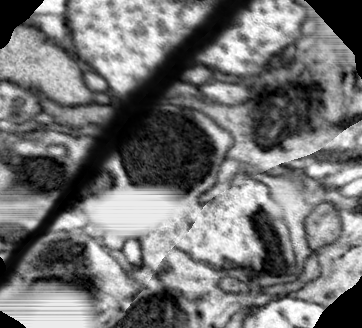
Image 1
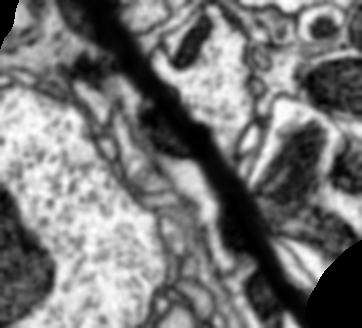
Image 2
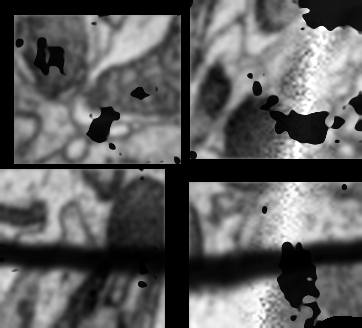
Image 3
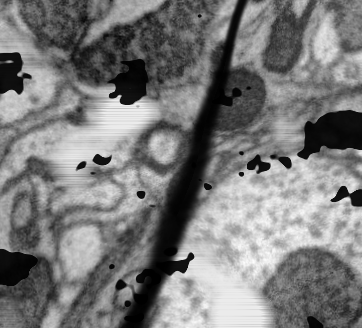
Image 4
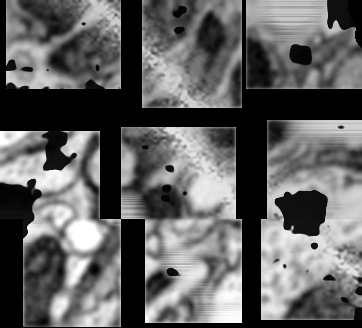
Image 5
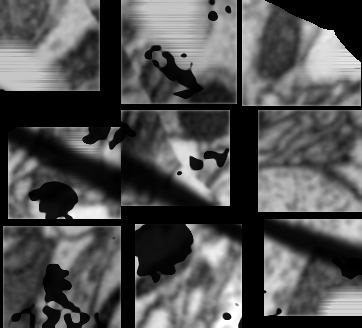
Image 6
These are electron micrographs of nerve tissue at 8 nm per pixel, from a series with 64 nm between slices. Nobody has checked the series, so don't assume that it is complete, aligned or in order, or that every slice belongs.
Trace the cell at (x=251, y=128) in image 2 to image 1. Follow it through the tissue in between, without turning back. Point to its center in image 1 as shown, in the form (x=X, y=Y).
(x=133, y=254)

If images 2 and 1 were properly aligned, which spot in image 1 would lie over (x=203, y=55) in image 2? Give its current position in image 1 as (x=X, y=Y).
(x=255, y=244)

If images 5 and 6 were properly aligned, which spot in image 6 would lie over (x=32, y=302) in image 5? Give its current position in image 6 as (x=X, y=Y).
(x=23, y=292)

